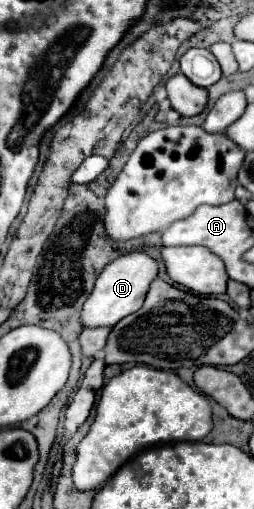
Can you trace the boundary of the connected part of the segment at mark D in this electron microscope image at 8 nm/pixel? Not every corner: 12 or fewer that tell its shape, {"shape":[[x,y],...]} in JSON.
{"shape":[[143,252],[113,260],[81,310],[83,328],[137,312],[157,262]]}

